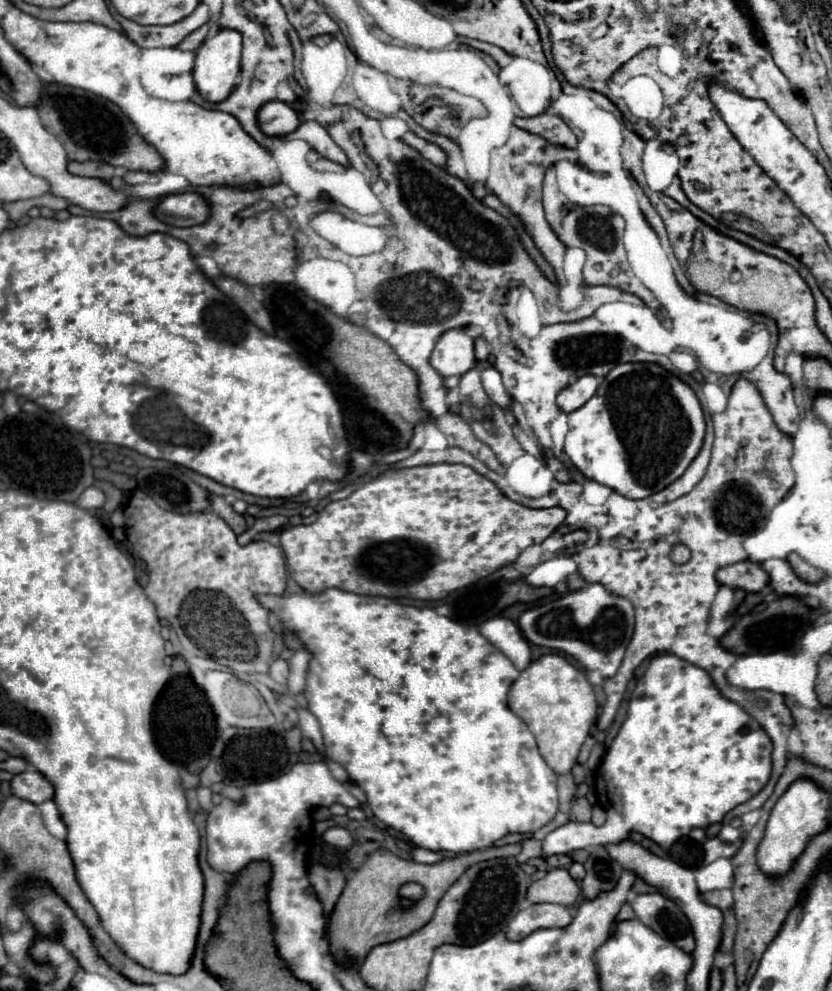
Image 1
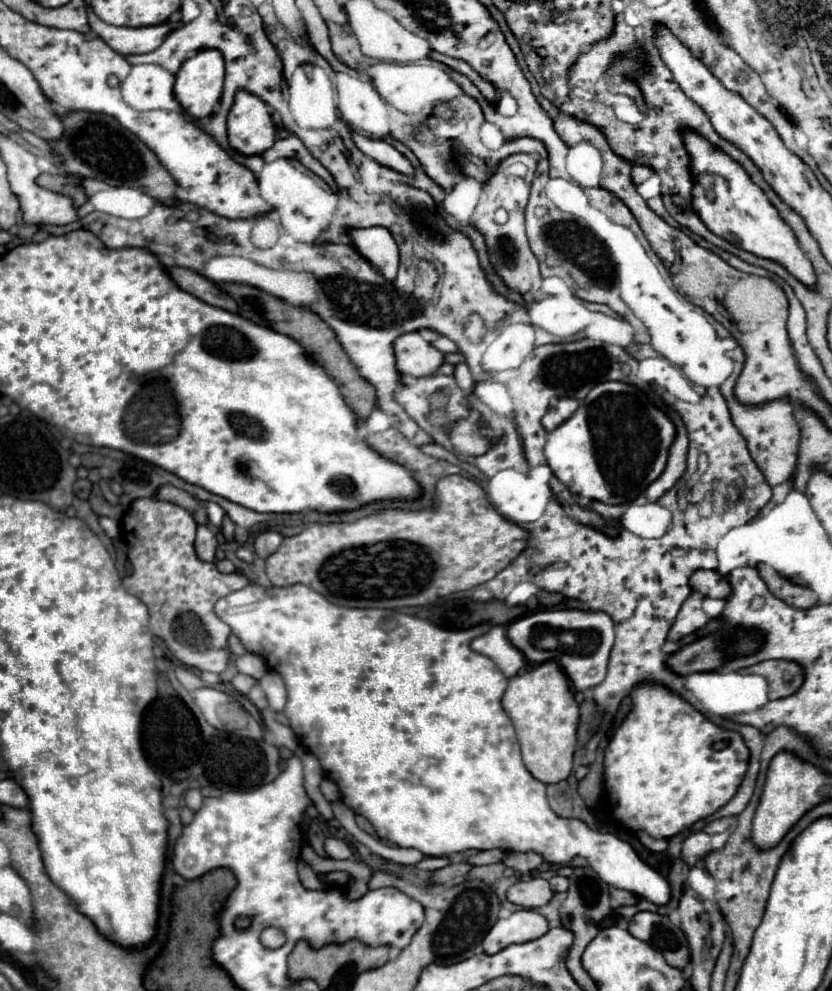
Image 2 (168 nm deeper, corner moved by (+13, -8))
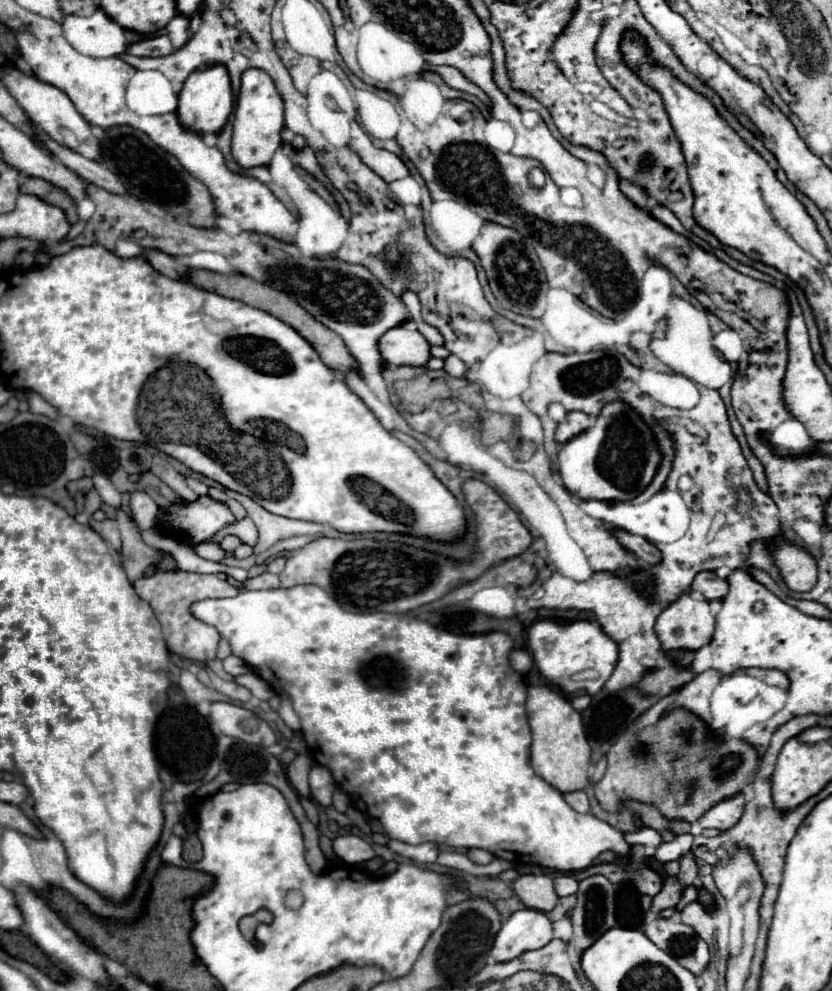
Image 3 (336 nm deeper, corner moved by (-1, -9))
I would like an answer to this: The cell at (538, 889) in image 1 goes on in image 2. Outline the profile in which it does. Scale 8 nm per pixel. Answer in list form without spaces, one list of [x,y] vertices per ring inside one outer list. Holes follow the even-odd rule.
[[[531,878],[517,882],[507,890],[507,900],[521,908],[541,908],[553,900],[553,890],[545,878]]]

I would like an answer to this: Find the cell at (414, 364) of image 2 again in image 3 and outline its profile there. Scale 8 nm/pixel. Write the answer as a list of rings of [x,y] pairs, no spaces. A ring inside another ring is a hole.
[[[403,327],[389,329],[379,339],[379,353],[385,363],[399,367],[399,365],[411,365],[421,367],[429,361],[429,343],[419,331],[407,331]]]

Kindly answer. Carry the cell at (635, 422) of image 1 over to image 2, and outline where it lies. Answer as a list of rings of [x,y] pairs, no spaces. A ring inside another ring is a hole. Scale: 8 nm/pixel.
[[[609,380],[597,384],[573,416],[547,434],[545,458],[573,494],[605,504],[631,504],[663,474],[673,440],[673,420],[641,388]]]

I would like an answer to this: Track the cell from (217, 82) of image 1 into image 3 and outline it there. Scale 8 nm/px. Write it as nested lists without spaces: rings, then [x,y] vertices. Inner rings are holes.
[[[207,67],[203,71],[193,71],[181,93],[179,93],[179,105],[177,105],[177,119],[183,125],[183,129],[193,131],[197,135],[205,133],[219,133],[229,115],[233,111],[233,95],[231,95],[231,83],[227,71],[223,67]]]

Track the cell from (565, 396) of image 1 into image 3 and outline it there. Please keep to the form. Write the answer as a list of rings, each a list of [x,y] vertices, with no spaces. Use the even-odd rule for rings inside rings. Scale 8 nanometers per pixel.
[[[571,411],[571,413],[567,413],[567,419],[557,427],[555,441],[557,443],[567,443],[569,439],[577,437],[579,433],[587,431],[593,425],[595,425],[595,417],[583,415],[581,411]]]

